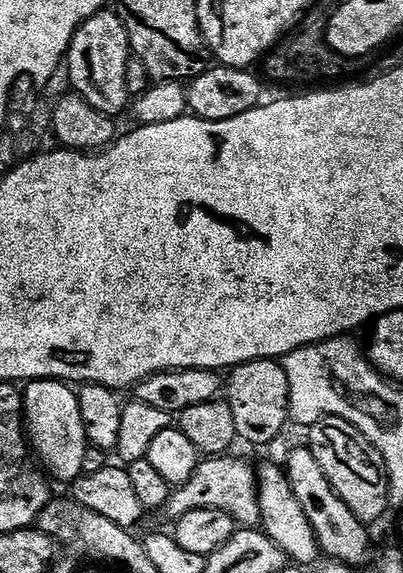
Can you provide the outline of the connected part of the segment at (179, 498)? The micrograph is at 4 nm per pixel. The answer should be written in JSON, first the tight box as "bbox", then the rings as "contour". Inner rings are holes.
{"bbox":[162,454,261,530],"contour":[[[236,454],[209,456],[201,459],[194,474],[185,484],[173,487],[171,496],[162,508],[163,514],[169,516],[172,522],[181,520],[190,510],[222,510],[236,519],[237,525],[252,530],[261,523],[260,489],[258,476],[244,460],[239,460]]]}

